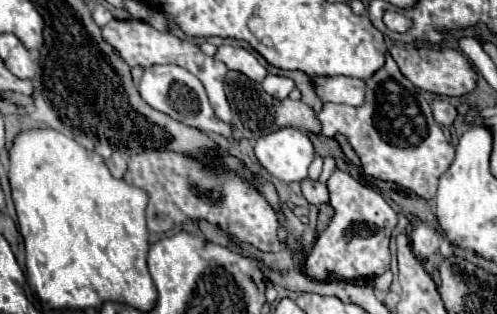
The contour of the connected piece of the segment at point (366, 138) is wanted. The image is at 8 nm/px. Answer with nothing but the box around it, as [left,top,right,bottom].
[317,54,455,200]

